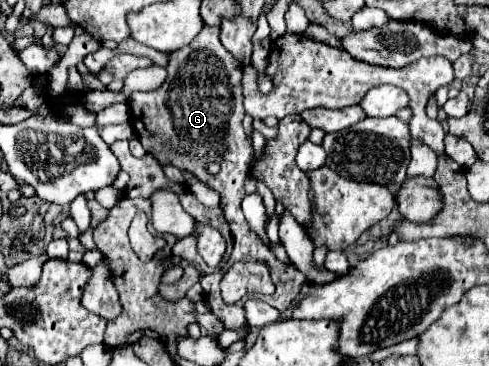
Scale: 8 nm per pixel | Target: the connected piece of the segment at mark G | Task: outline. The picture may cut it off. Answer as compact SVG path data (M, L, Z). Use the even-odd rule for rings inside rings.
M203 27L201 35L197 35L187 47L171 53L171 61L167 67L167 81L149 93L133 91L127 105L131 107L131 125L137 131L139 141L145 151L155 159L171 155L171 163L179 169L195 173L201 181L213 187L221 195L221 209L231 227L233 235L233 253L231 259L213 275L201 277L201 287L205 291L205 299L215 317L219 317L225 329L243 331L249 329L243 305L248 298L243 297L235 305L227 305L219 293L221 275L239 261L263 261L271 271L271 279L277 287L271 297L271 305L277 309L291 309L297 305L307 293L311 283L305 275L293 265L281 263L267 245L247 227L245 217L241 213L241 199L245 197L245 181L249 177L249 165L253 161L251 139L243 129L243 95L241 95L241 63L223 47L219 41L219 27ZM219 163L219 175L209 175L207 165Z

